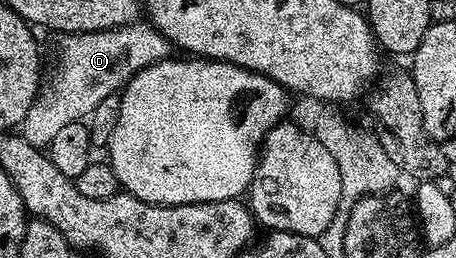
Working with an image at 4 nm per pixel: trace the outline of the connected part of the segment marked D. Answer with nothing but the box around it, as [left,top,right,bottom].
[20,22,172,149]

